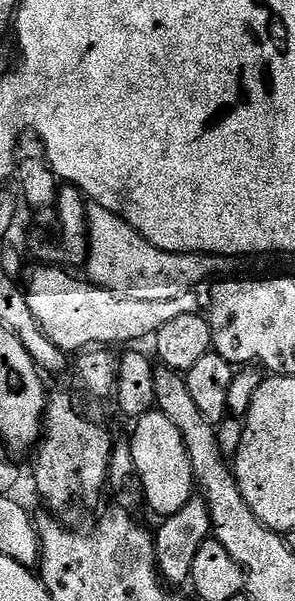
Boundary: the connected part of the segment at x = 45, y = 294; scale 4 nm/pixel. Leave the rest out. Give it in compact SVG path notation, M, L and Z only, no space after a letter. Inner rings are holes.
M36 267L26 284L28 302L50 343L69 355L91 350L93 347L116 347L127 341L151 338L166 323L178 315L200 313L199 292L181 295L178 299L165 299L159 303L146 303L146 299L130 299L109 289L103 289L87 280L75 281L71 272L60 267Z

